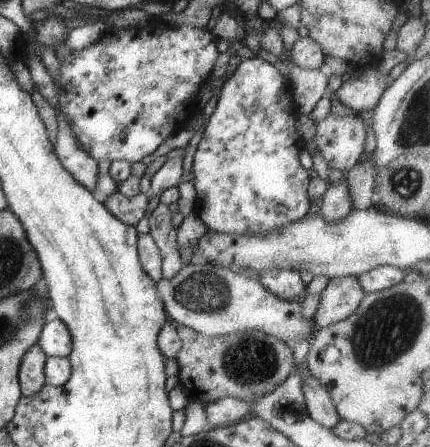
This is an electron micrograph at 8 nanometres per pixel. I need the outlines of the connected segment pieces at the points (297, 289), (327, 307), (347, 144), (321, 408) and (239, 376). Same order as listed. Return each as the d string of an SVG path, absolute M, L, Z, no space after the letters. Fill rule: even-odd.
M269 268L267 272L263 272L259 282L267 292L271 292L273 296L279 296L281 300L287 300L287 302L289 302L290 296L299 294L305 286L299 279L298 271L279 270L279 268Z
M355 275L330 278L319 294L317 308L311 318L313 328L320 329L347 318L359 306L364 293Z
M329 112L316 124L314 141L327 166L345 173L365 148L365 124L358 114L338 116Z
M311 374L305 381L300 381L305 408L308 410L309 416L317 424L328 429L333 428L339 422L340 416L337 414L333 400L327 394L327 390Z
M176 325L176 331L181 344L176 356L178 382L187 398L195 398L201 403L212 403L225 397L253 402L273 392L289 376L294 365L290 346L259 330L211 337L181 325Z

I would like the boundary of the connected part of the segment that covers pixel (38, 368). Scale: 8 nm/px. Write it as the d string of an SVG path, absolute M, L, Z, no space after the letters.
M37 343L27 348L21 356L18 370L18 383L21 397L35 394L44 385L44 362L46 354L39 348Z

